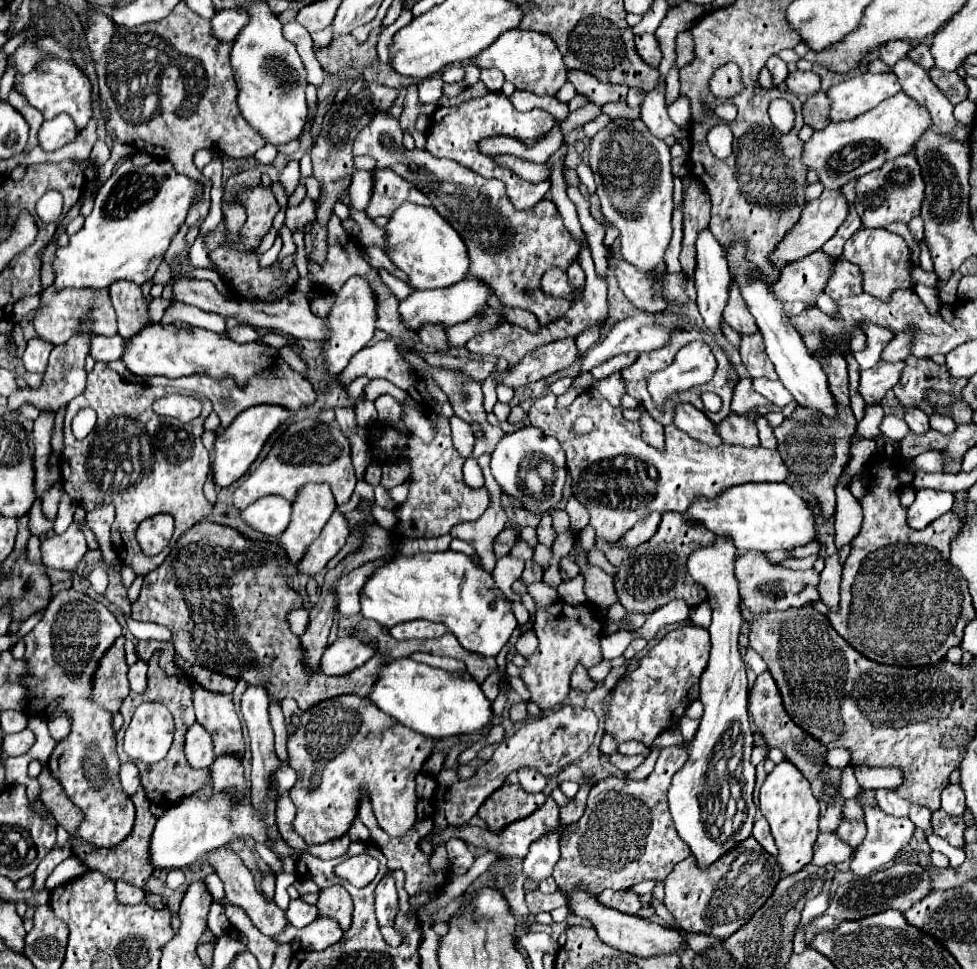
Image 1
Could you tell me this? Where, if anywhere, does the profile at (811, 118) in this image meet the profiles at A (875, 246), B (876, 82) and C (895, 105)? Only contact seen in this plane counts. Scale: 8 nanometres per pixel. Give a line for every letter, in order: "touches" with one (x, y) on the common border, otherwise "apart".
A: apart
B: touches (829, 106)
C: touches (822, 128)

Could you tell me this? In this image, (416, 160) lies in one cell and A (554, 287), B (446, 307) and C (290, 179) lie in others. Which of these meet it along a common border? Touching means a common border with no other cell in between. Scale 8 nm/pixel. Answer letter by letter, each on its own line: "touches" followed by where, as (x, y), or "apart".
A: touches (552, 294)
B: touches (481, 280)
C: apart

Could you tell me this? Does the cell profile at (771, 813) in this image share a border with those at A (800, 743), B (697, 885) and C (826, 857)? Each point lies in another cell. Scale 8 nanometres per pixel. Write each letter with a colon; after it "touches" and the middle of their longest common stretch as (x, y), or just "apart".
A: touches (810, 790)
B: touches (778, 867)
C: touches (813, 848)

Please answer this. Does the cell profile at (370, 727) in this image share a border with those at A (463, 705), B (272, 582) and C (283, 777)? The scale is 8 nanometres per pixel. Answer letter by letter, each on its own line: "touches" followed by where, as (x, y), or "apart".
A: touches (393, 718)
B: touches (333, 698)
C: touches (296, 774)

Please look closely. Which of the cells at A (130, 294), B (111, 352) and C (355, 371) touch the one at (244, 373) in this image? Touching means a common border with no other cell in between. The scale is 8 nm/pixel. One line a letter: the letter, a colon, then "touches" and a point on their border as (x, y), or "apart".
A: touches (139, 332)
B: touches (123, 349)
C: apart

